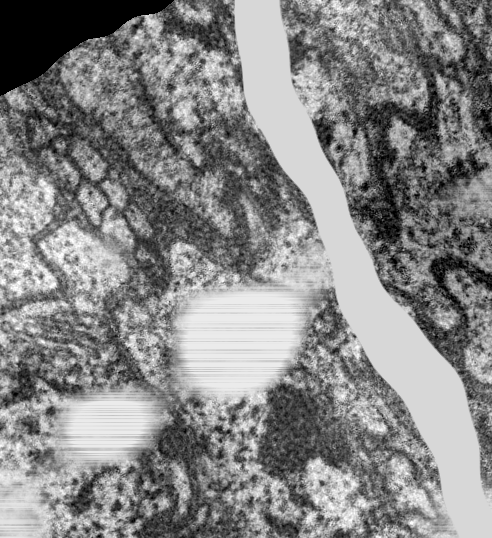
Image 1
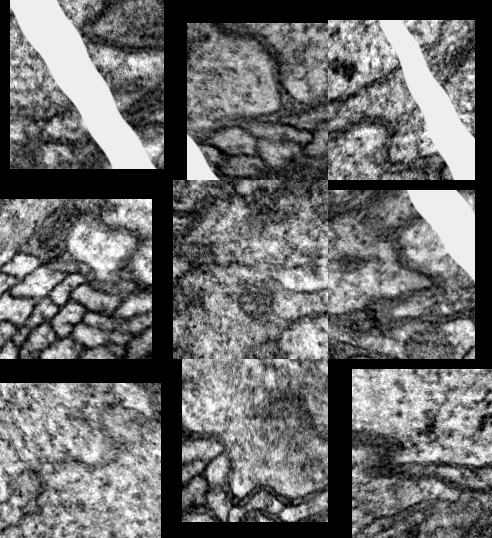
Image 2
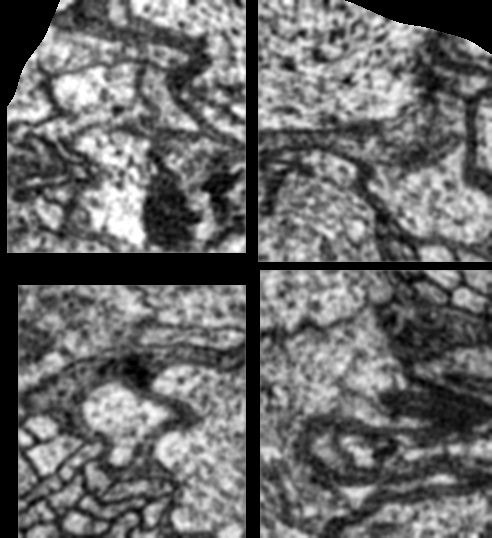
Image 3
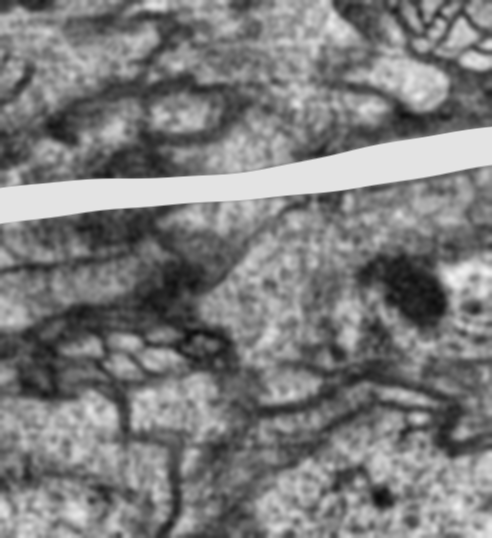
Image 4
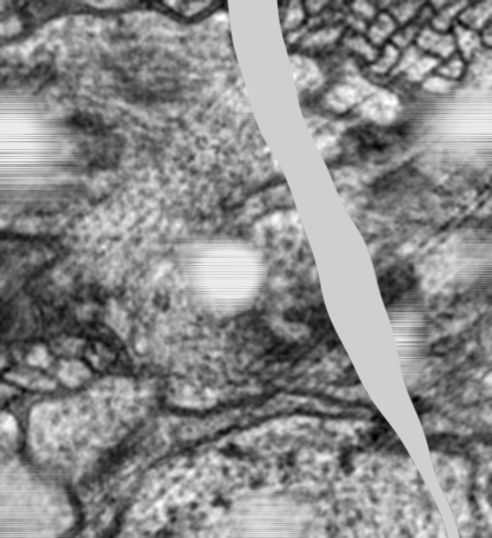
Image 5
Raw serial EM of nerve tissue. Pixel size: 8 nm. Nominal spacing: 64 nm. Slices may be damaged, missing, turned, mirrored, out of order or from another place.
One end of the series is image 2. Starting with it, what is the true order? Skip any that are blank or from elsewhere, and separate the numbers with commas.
2, 5, 3, 4, 1

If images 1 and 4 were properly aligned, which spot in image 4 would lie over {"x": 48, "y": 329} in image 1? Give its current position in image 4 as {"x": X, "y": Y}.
{"x": 213, "y": 467}

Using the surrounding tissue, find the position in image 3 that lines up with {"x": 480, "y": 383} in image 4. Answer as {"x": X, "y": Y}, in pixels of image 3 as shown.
{"x": 144, "y": 105}

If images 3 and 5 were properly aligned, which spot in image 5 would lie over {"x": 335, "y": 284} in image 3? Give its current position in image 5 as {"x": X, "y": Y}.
{"x": 153, "y": 285}

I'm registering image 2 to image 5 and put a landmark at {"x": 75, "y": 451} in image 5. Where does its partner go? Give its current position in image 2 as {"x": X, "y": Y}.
{"x": 217, "y": 67}

